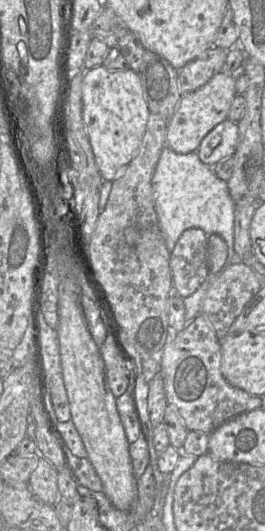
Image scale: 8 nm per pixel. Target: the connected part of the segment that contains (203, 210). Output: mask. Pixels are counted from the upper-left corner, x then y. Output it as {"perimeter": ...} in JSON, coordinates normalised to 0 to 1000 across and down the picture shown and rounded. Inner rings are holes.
{"perimeter":[[[623,275],[574,333],[574,350],[589,403],[638,476],[698,433],[755,429],[785,444],[830,443],[853,456],[860,480],[845,503],[898,490],[883,471],[887,380],[868,369],[857,341],[823,335],[800,315],[755,301],[743,286],[672,290]]]}

